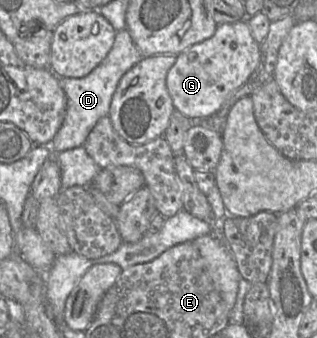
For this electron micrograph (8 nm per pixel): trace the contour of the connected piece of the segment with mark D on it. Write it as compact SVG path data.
M124 29L116 33L111 50L88 75L83 78L59 78L60 86L66 96L66 109L62 125L50 144L53 153L84 145L96 123L102 117L108 116L111 100L121 77L142 58L128 30Z

